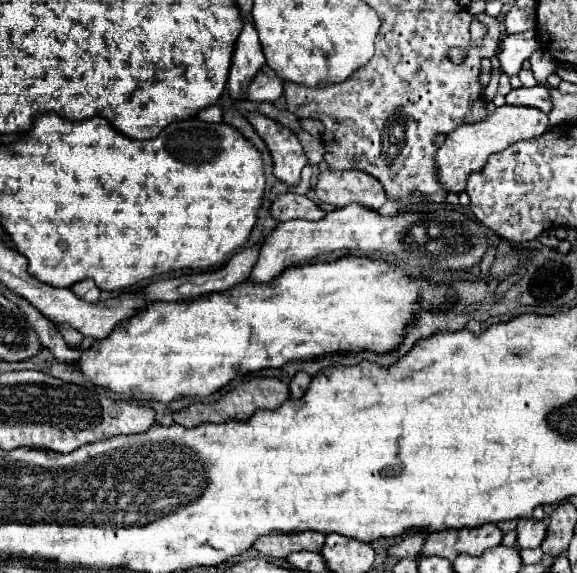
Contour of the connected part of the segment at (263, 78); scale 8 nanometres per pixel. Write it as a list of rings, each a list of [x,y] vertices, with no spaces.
[[[263,67],[251,87],[247,89],[247,95],[249,95],[249,101],[269,101],[269,103],[275,103],[281,95],[283,95],[283,79],[273,71],[273,81],[271,81],[271,67]]]

